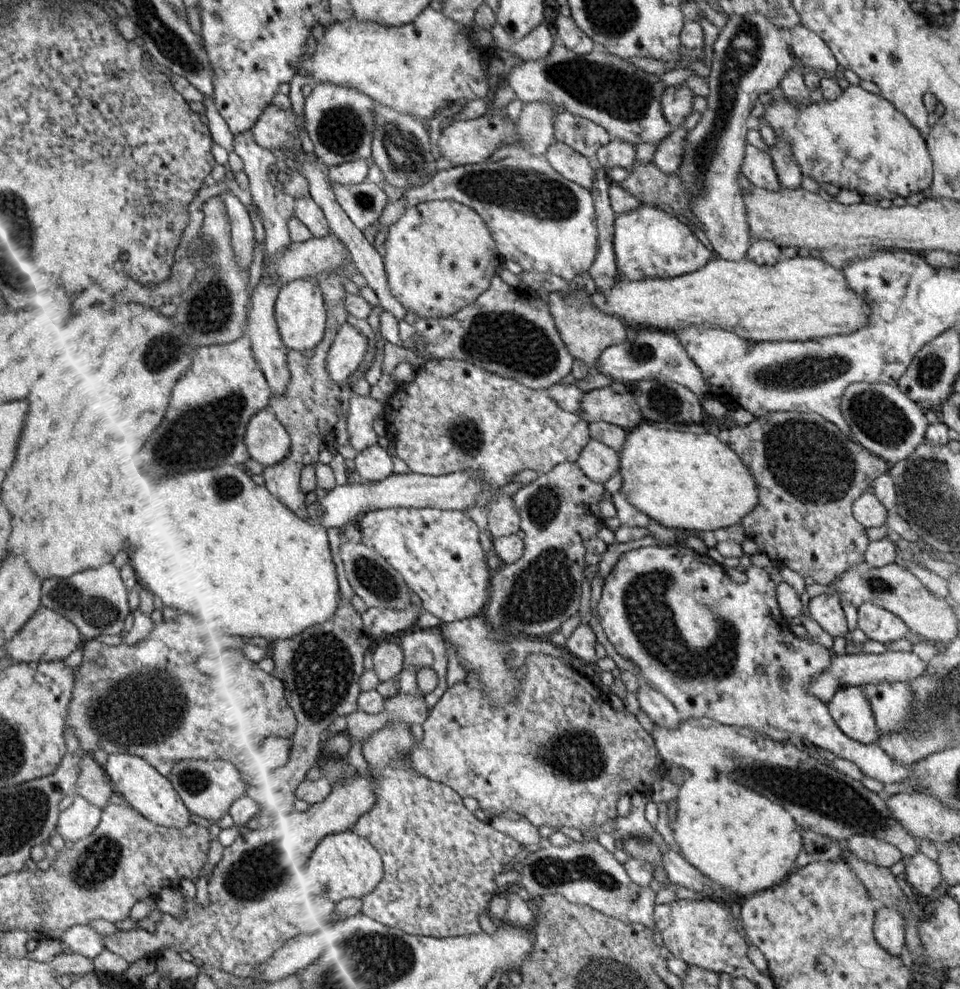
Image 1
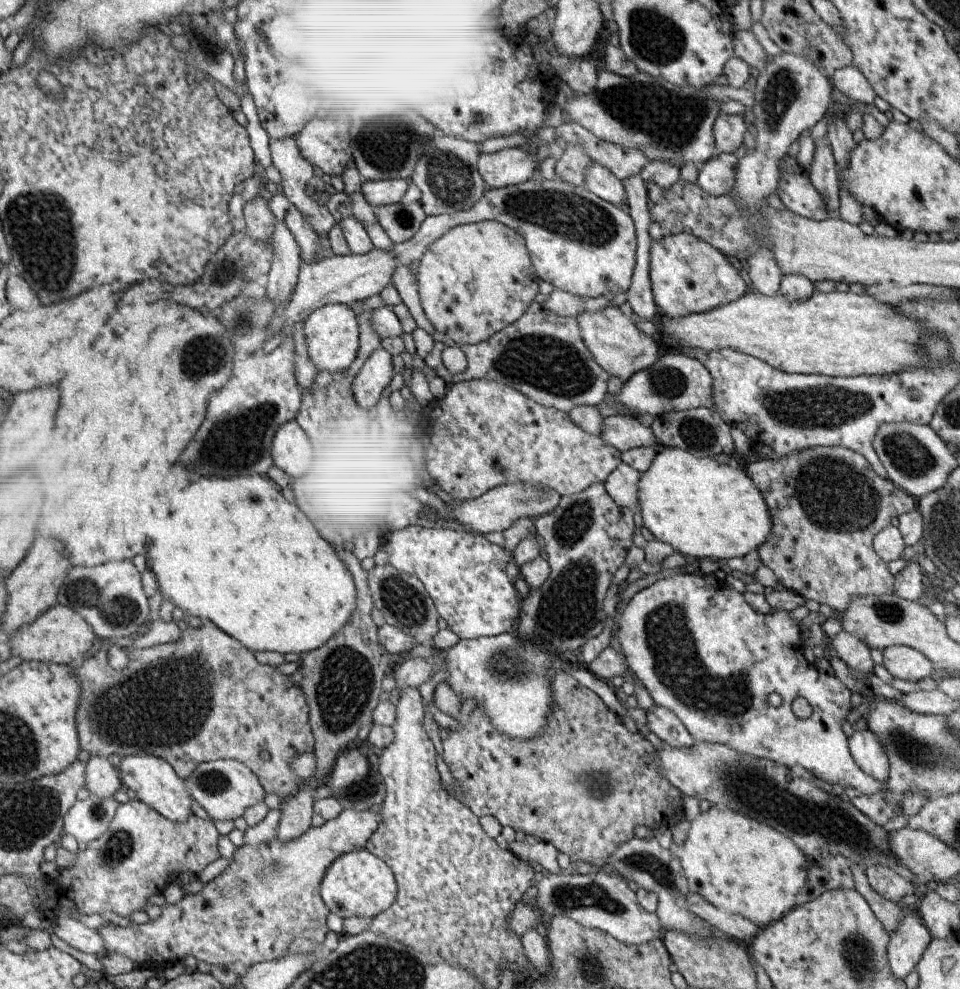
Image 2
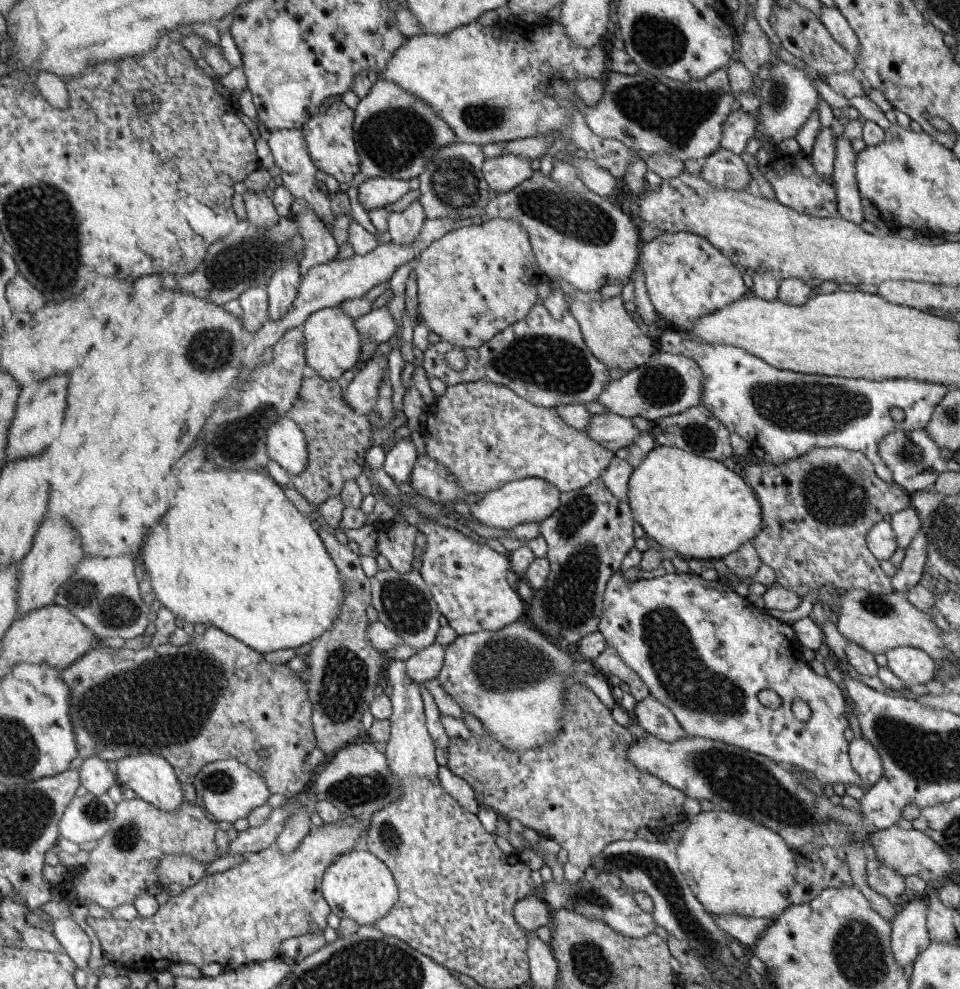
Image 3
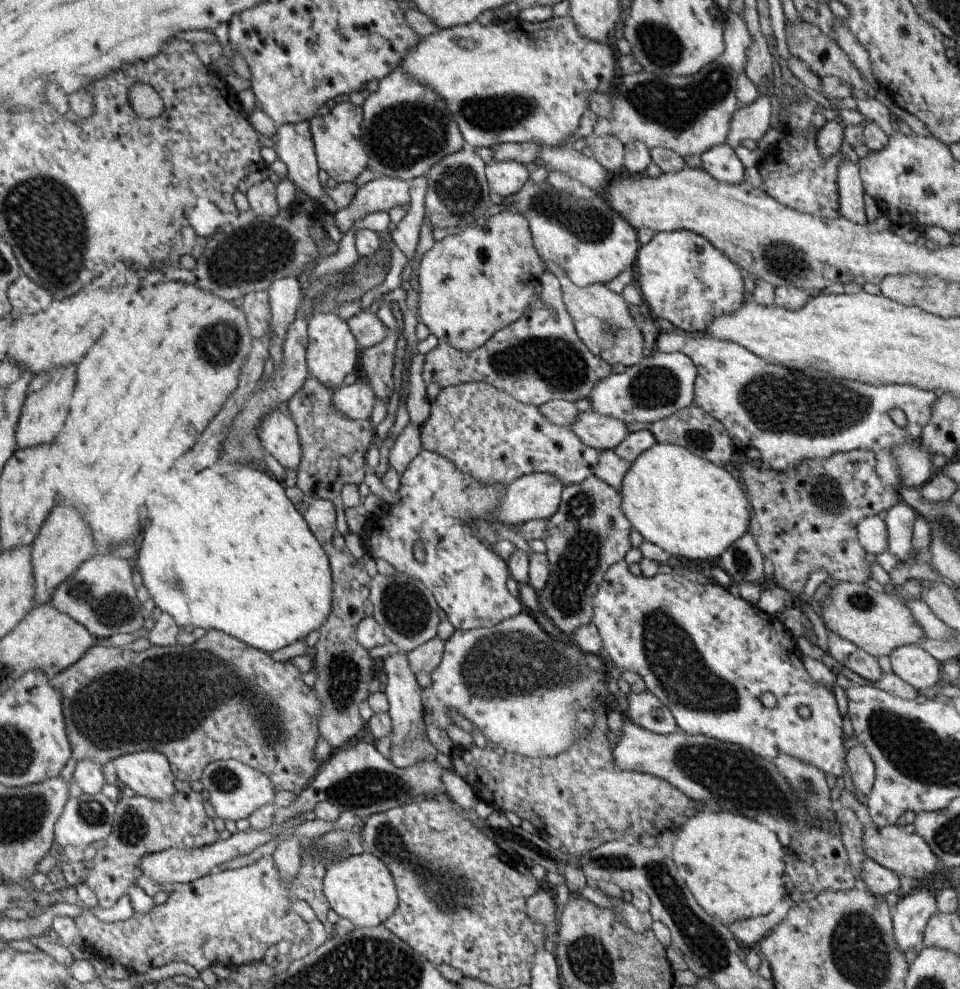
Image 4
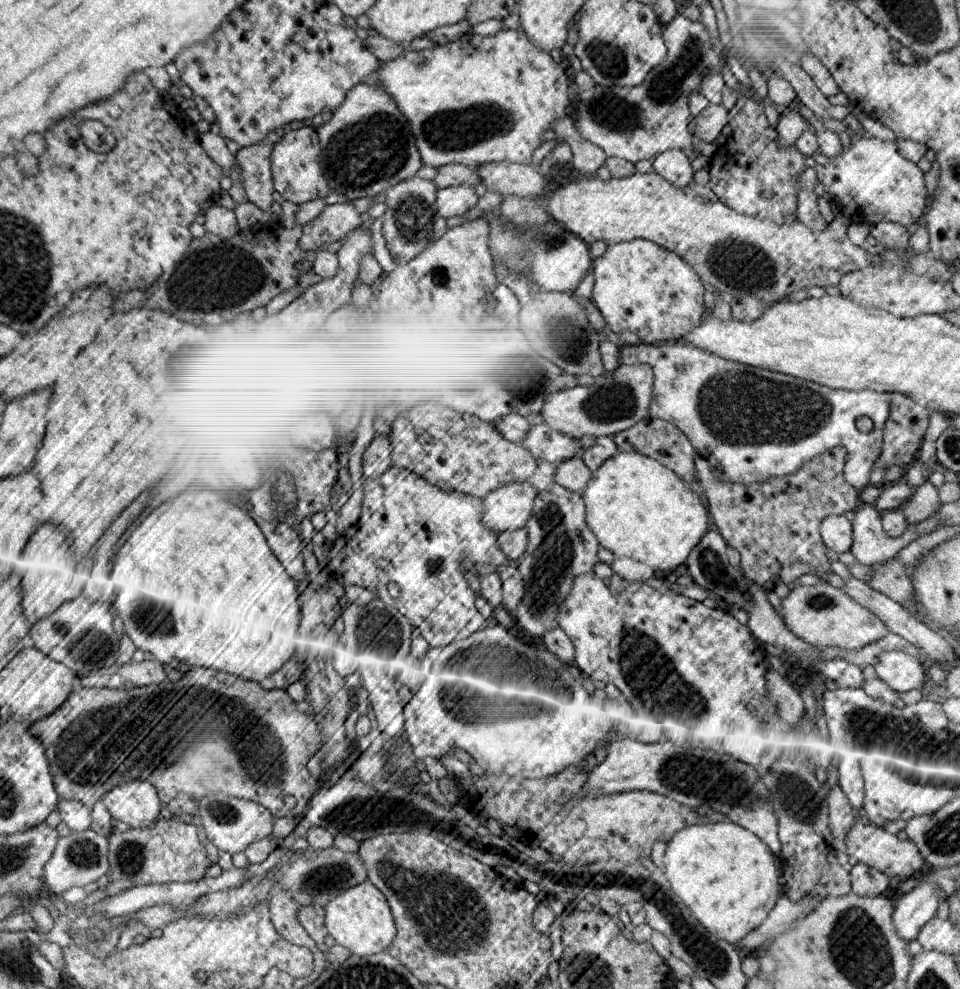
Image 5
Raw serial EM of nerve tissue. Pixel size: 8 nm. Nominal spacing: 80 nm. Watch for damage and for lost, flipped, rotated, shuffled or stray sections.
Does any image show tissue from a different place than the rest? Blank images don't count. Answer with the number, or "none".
none

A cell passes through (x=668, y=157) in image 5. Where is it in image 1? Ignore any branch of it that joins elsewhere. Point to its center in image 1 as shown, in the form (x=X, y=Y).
(x=668, y=156)

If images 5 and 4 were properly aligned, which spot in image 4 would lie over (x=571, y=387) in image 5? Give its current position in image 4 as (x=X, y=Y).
(x=608, y=373)

